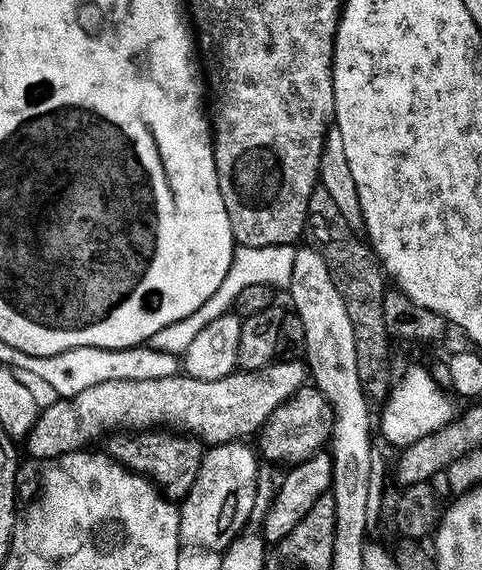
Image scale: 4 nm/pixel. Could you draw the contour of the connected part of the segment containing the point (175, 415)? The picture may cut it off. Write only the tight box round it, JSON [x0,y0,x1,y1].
[25,366,290,461]

